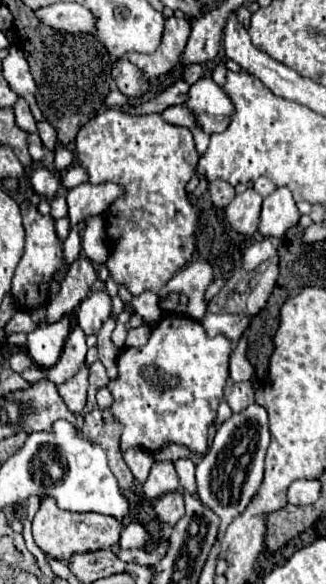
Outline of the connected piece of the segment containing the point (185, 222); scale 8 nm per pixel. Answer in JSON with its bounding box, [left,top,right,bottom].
[74,108,198,296]

